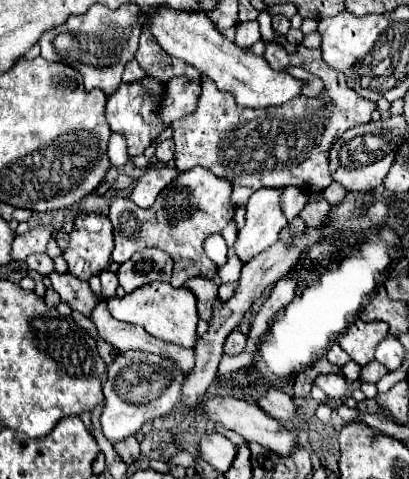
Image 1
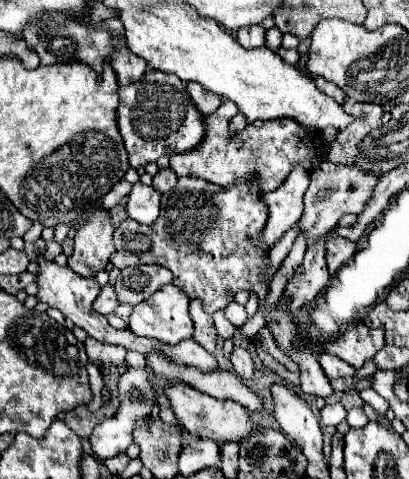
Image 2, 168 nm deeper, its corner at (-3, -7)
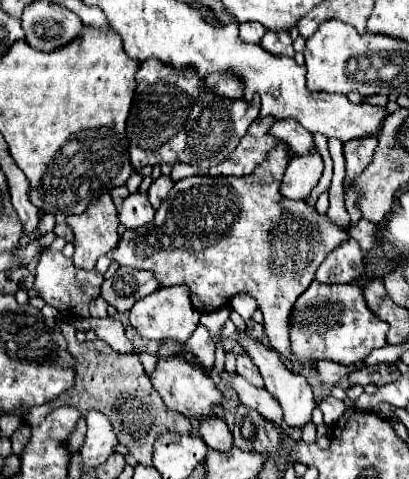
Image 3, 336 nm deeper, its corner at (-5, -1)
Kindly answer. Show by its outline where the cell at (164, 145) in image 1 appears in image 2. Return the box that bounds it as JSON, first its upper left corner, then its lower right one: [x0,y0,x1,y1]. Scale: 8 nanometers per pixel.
[153,168,177,192]

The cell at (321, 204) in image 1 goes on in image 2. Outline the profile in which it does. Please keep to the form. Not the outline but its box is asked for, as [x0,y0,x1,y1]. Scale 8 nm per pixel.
[327,238,357,276]

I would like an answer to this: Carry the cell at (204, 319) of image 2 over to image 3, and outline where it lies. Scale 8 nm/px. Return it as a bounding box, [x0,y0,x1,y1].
[185,324,215,368]

